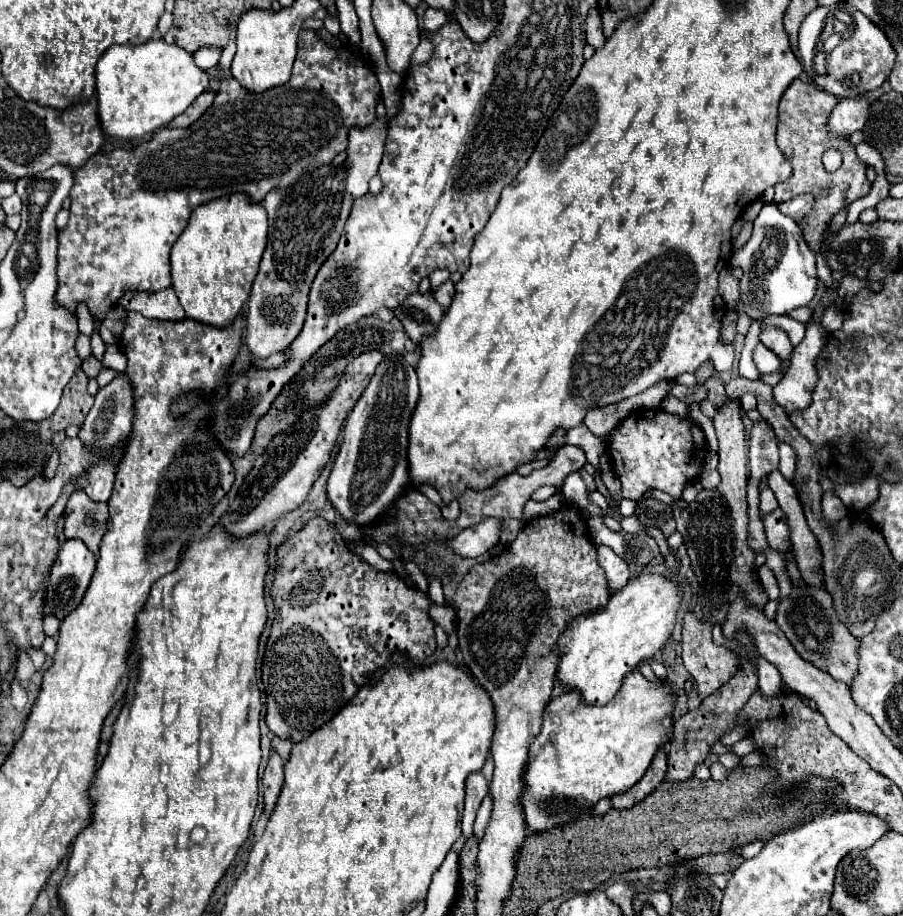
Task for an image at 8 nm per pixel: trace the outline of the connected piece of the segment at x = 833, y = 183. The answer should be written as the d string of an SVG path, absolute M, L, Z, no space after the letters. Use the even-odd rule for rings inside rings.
M796 79L790 83L790 87L784 91L780 99L780 109L778 109L778 129L776 129L776 143L784 157L792 163L792 175L776 185L776 195L774 203L784 203L800 193L810 193L814 195L814 207L806 219L800 221L802 233L806 243L810 245L812 251L820 249L822 235L826 231L826 225L832 221L832 217L842 209L848 207L852 201L866 197L872 189L872 183L866 177L866 165L858 159L856 147L848 139L838 139L836 135L830 135L826 131L826 123L830 117L830 111L836 105L836 97L820 91L812 83L806 83L802 79ZM826 149L838 149L842 153L844 163L840 169L834 173L828 173L822 163L822 155Z

